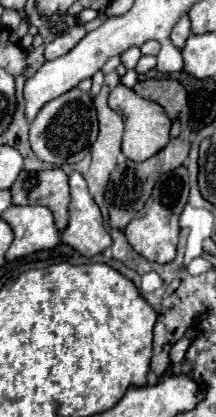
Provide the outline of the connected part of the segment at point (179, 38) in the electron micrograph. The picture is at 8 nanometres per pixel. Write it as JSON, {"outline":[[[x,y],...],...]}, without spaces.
{"outline":[[[183,16],[183,18],[173,26],[173,30],[171,30],[171,42],[173,42],[173,46],[181,50],[183,44],[185,44],[185,40],[189,38],[189,34],[191,34],[191,22],[189,22],[187,16]]]}

